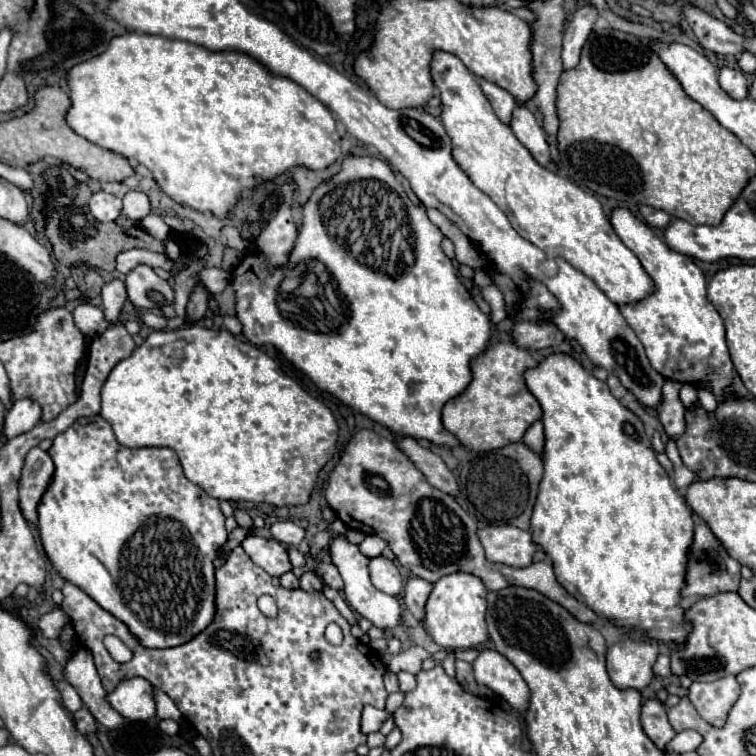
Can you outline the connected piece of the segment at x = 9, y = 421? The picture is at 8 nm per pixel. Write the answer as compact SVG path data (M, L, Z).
M18 399L14 401L12 409L6 411L4 433L8 439L28 433L36 423L42 419L42 407L32 399Z

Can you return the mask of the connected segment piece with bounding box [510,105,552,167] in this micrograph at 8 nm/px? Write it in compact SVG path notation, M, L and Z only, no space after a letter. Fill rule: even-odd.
M518 105L512 117L510 129L518 137L518 141L532 153L532 157L542 165L542 167L552 167L552 157L550 157L550 145L546 141L546 135L542 127L538 125L536 117L528 107Z

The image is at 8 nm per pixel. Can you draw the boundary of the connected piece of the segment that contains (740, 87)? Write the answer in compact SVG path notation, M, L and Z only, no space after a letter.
M732 67L720 69L720 87L734 99L746 99L748 97L748 79L746 73Z

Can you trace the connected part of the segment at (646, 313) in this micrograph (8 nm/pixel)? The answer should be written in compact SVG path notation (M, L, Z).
M614 209L610 221L616 235L630 251L634 251L656 285L654 295L640 303L620 307L626 323L642 341L650 365L670 381L708 385L718 405L724 403L724 393L732 385L736 371L726 347L724 319L706 299L706 277L702 269L690 257L686 259L686 255L668 249L668 245L628 209Z

